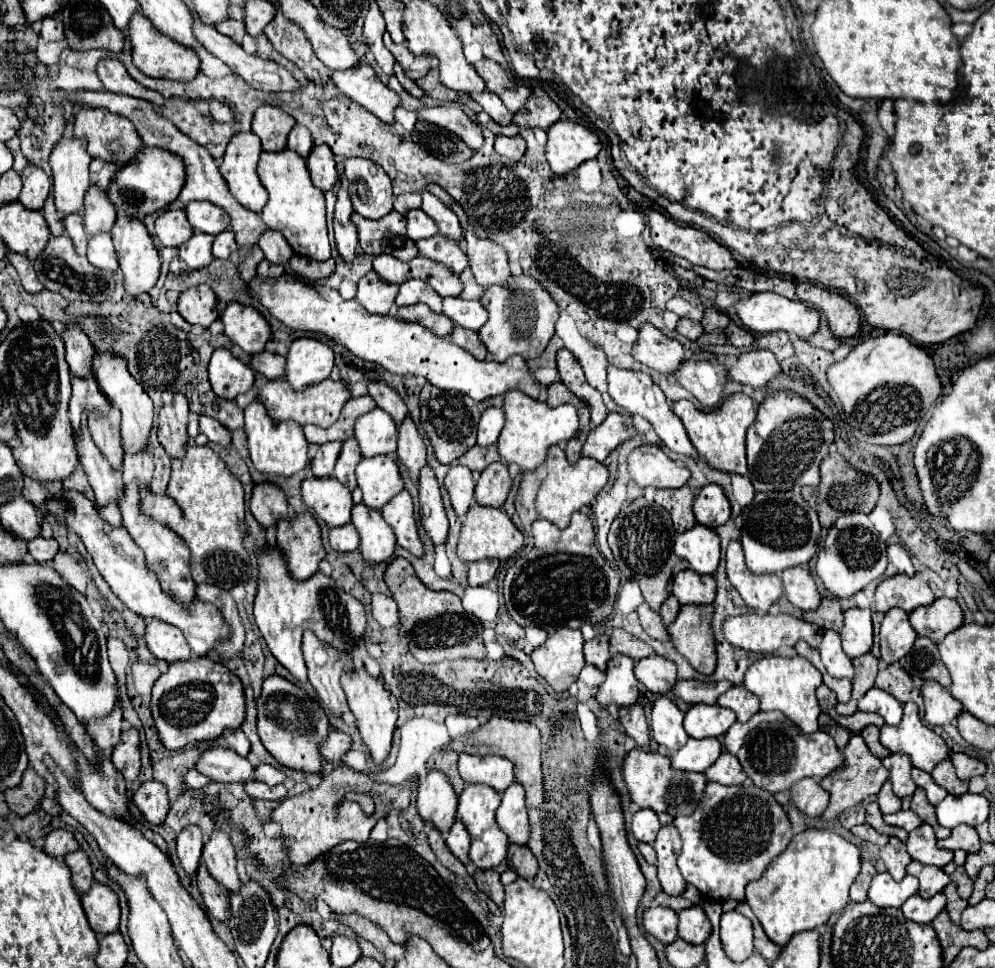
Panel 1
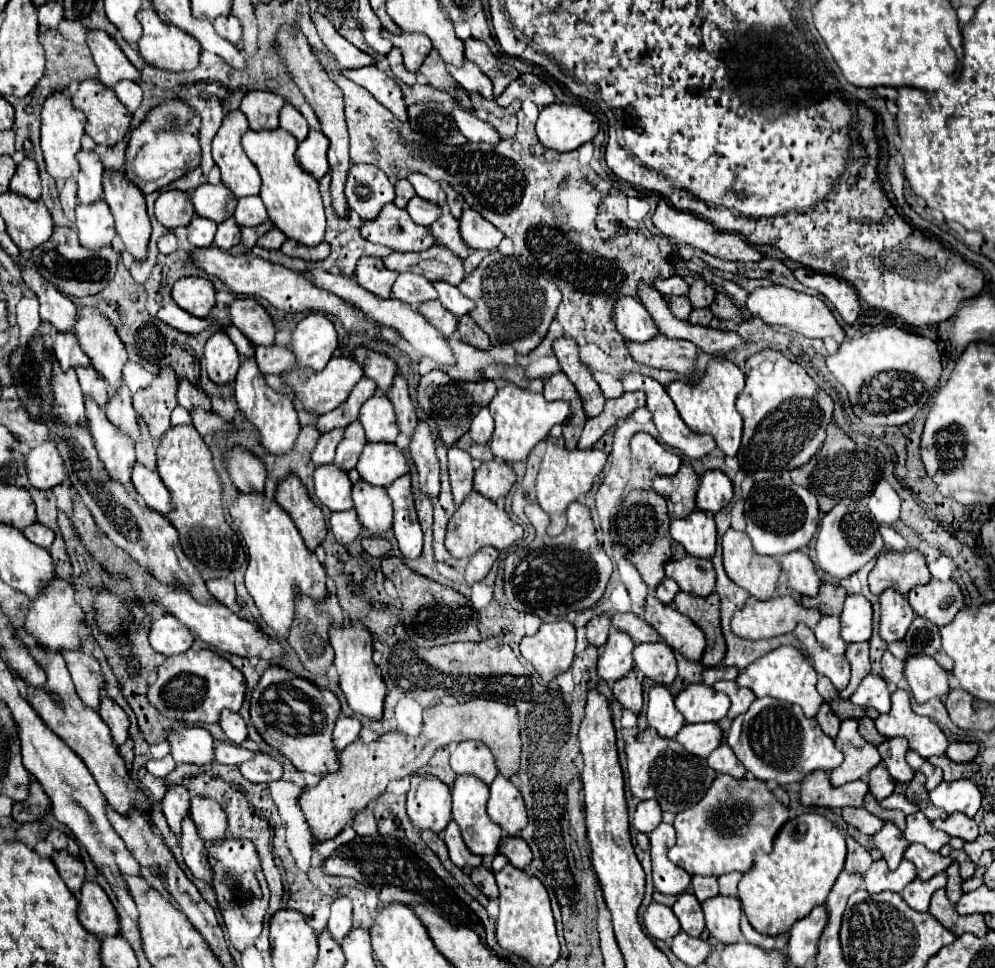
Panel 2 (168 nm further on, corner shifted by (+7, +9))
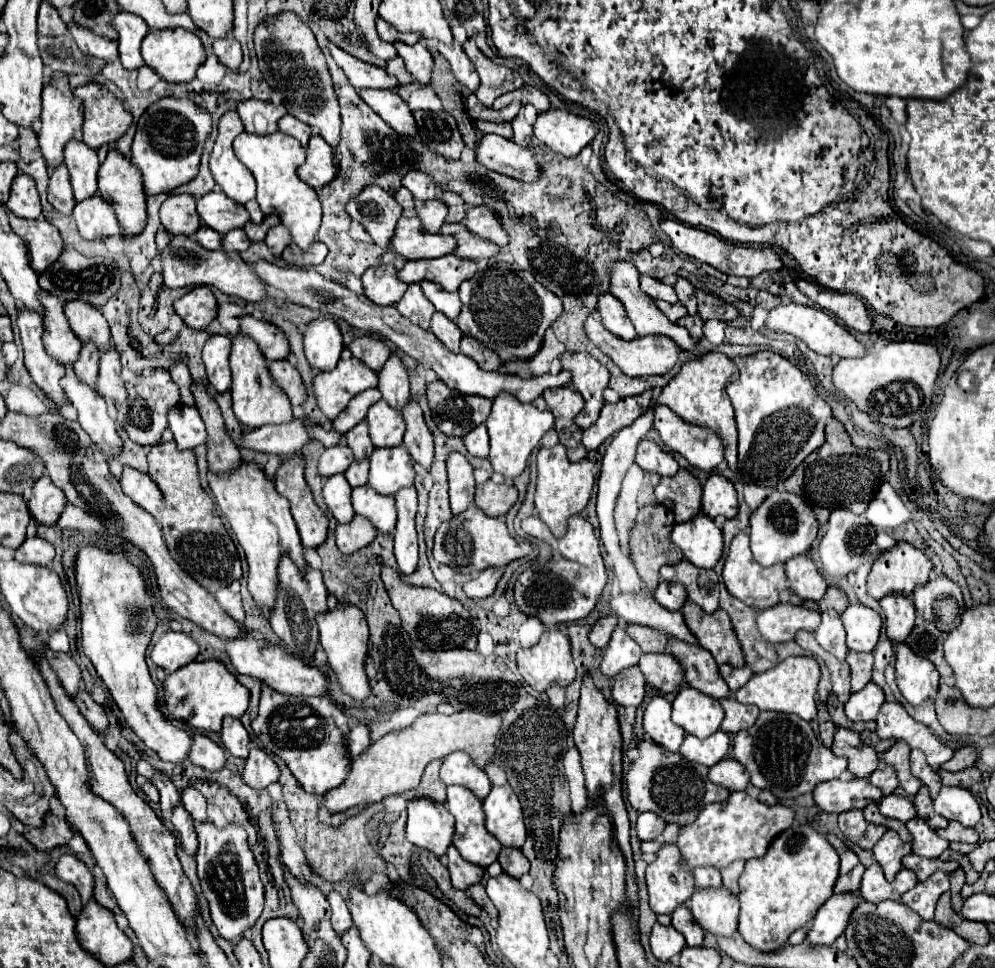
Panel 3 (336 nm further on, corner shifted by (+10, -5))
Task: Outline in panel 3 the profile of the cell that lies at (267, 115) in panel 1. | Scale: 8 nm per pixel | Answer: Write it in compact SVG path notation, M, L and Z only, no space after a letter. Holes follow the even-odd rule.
M250 98L238 104L238 114L244 122L246 132L272 134L278 130L278 120L286 114L286 108L282 104L274 106L272 102Z

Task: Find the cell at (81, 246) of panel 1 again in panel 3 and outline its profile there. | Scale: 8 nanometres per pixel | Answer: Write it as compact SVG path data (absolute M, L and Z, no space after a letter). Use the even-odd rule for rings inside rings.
M60 164L58 168L50 170L50 182L48 182L48 202L62 214L72 214L74 210L74 194L70 186L70 176L66 164Z

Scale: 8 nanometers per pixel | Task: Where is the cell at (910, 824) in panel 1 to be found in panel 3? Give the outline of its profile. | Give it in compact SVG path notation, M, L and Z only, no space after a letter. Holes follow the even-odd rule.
M890 794L890 796L884 796L880 802L878 802L878 808L884 816L888 818L896 818L896 820L902 820L902 822L908 822L912 818L916 818L916 808L912 804L912 800L908 798L902 798L898 794Z

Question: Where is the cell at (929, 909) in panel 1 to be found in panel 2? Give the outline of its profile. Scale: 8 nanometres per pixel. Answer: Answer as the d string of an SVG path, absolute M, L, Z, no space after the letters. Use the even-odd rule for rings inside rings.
M945 872L933 876L933 878L927 880L927 882L915 878L913 882L909 882L909 884L903 888L901 896L903 896L903 900L905 900L913 910L917 910L917 912L927 912L927 910L929 910L929 900L931 900L933 892L939 890L939 888L945 888L945 884L947 884Z

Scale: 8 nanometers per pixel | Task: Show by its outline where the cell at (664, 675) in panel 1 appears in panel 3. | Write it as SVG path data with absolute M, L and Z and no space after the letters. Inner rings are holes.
M642 654L638 662L646 682L658 692L674 692L684 678L684 668L676 656L660 654Z

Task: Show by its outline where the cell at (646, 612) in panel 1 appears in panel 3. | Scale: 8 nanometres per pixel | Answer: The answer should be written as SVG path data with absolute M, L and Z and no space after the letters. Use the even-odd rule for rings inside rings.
M672 638L668 644L668 652L674 654L682 662L682 666L686 670L686 682L690 686L694 686L696 690L700 690L716 700L732 696L730 688L726 688L726 682L720 676L718 664L714 662L714 658L708 650L704 650L702 646L686 644L686 642Z

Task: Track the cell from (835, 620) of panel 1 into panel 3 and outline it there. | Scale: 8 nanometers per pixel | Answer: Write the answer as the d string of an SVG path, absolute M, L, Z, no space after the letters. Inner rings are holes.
M830 586L822 600L818 600L818 602L816 600L804 600L804 606L810 608L810 610L820 610L820 612L824 608L834 608L838 614L842 614L846 610L846 606L848 606L848 596L840 588Z

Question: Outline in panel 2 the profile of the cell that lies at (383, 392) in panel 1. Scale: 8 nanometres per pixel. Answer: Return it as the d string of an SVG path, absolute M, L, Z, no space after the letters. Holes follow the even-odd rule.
M363 348L355 350L355 356L353 358L357 360L357 364L361 364L365 376L371 378L383 394L387 394L387 390L391 388L391 382L393 382L395 374L397 374L395 362L389 360L383 354L369 352L369 350L363 350Z

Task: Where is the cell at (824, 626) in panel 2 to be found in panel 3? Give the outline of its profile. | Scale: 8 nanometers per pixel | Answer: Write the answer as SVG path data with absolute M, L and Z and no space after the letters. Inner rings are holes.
M832 608L822 612L822 624L814 634L816 634L818 644L824 650L834 654L838 660L846 658L848 648L846 648L846 640L844 640L844 624L840 620L840 614L836 614Z

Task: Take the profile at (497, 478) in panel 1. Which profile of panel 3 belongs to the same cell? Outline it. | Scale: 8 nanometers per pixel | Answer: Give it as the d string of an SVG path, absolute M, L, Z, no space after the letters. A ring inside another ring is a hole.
M478 484L476 486L476 506L486 514L486 516L504 516L514 502L518 500L518 492L514 486L506 484Z

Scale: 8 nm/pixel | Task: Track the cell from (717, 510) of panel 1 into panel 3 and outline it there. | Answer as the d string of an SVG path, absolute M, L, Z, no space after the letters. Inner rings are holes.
M710 474L710 478L704 484L704 496L702 496L702 512L708 514L710 518L724 516L724 518L734 518L738 512L738 496L734 484L720 476L720 474Z

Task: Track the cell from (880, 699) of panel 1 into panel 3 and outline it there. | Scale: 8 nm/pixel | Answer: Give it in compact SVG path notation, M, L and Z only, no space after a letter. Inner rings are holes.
M868 682L860 692L854 692L846 702L846 716L850 720L876 720L880 706L884 704L884 692L874 682Z

